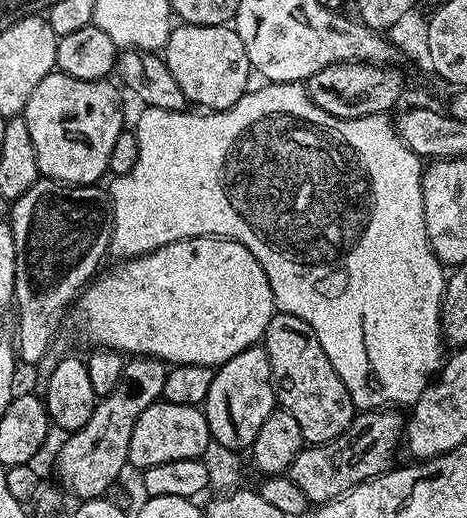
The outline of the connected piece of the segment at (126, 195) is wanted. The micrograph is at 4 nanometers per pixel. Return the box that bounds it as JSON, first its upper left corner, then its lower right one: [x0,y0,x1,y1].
[109,81,447,411]

